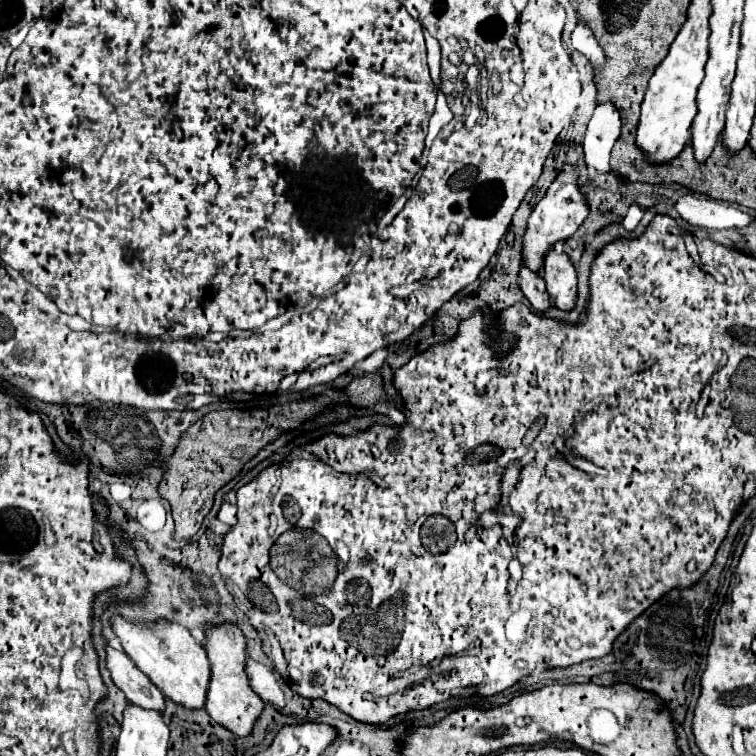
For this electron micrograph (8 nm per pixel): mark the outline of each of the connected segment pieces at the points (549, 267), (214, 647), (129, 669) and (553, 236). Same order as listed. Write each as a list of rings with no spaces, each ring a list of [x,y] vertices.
[[[552,246],[552,252],[548,252],[548,256],[544,258],[544,280],[554,304],[562,310],[572,310],[576,302],[576,270],[570,258],[564,252],[556,252],[554,246]]]
[[[204,624],[204,638],[206,638],[206,654],[210,660],[210,688],[206,694],[206,710],[208,714],[222,724],[224,728],[232,730],[238,736],[248,736],[256,716],[260,716],[264,702],[260,696],[250,688],[248,676],[244,672],[246,664],[246,638],[234,624]]]
[[[106,646],[106,668],[112,674],[114,684],[126,694],[132,704],[152,710],[164,710],[164,694],[144,672],[136,668],[136,664],[124,652]]]
[[[566,162],[564,168],[554,178],[554,182],[550,184],[546,196],[536,204],[532,216],[528,218],[528,230],[524,236],[524,262],[528,264],[528,268],[540,270],[542,258],[548,252],[550,244],[556,244],[562,238],[570,238],[586,220],[590,208],[586,196],[580,190],[582,186],[578,184],[578,168]]]

